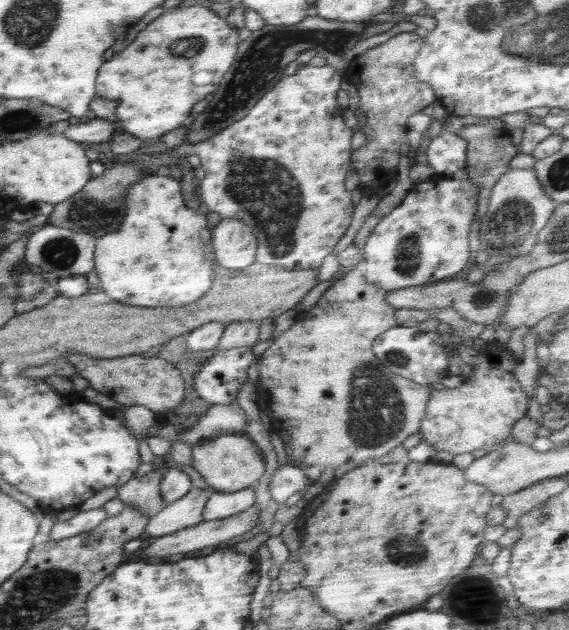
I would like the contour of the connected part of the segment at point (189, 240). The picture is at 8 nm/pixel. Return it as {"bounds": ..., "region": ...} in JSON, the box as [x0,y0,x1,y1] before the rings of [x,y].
{"bounds":[94,174,220,308],"region":[[[148,174],[136,184],[129,186],[125,198],[125,215],[121,221],[121,226],[113,232],[97,238],[94,253],[94,270],[100,280],[98,288],[104,291],[112,300],[112,302],[124,303],[136,307],[170,307],[176,308],[196,302],[201,296],[204,296],[209,290],[214,290],[216,284],[215,269],[220,266],[215,259],[215,250],[212,248],[211,240],[213,232],[208,230],[207,215],[200,211],[191,209],[182,201],[181,181],[172,176]]]}

